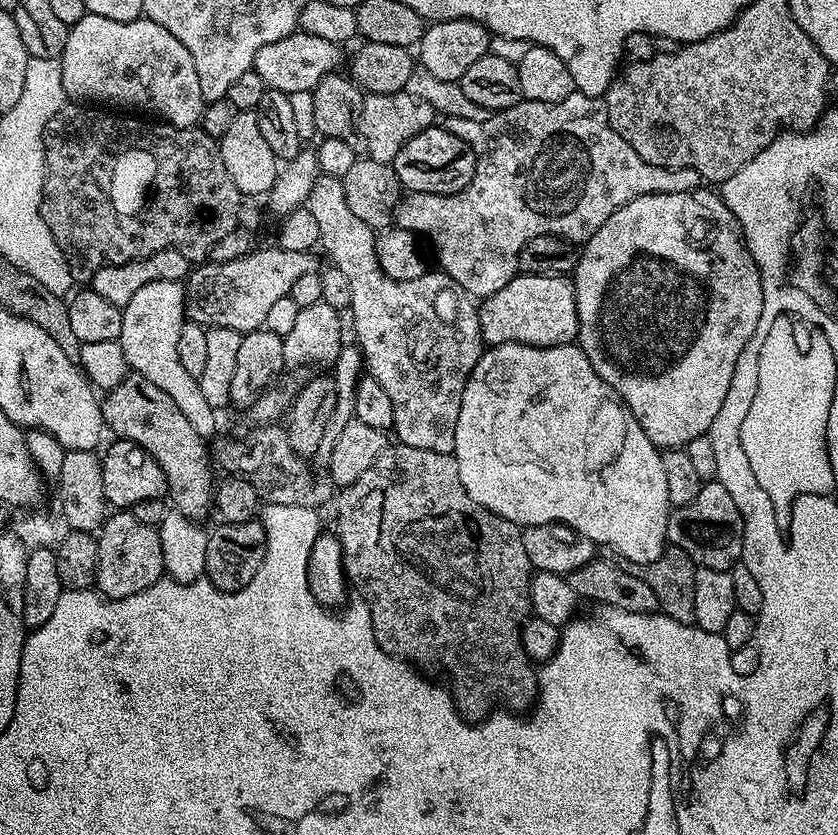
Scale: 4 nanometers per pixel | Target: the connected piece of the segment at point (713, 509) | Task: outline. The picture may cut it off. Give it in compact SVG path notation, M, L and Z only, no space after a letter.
M717 479L701 483L698 498L681 508L672 508L668 518L668 544L685 552L697 566L710 570L731 572L735 564L742 560L742 538L744 537L744 516L734 506L734 498L730 498L730 490L722 486Z

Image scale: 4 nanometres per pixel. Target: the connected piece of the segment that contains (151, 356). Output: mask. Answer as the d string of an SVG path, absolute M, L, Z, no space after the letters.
M181 281L150 282L149 285L142 286L123 309L119 341L126 354L129 369L153 382L160 390L165 390L178 406L178 410L182 410L182 414L189 419L194 430L206 440L217 433L218 414L203 397L199 379L188 373L178 355L178 338L181 337L181 328L186 323L186 303L186 288Z

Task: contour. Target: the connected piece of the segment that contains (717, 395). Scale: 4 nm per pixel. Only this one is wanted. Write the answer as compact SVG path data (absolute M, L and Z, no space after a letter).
M697 190L694 192L675 192L674 194L646 194L630 201L616 212L615 217L605 227L598 229L588 240L583 241L578 252L576 270L571 277L572 289L576 292L576 309L578 310L578 326L580 349L590 358L590 366L612 389L617 392L624 405L634 414L638 426L650 438L655 448L661 450L687 449L694 438L707 435L712 429L714 418L718 418L718 410L722 410L722 402L726 402L726 394L730 390L730 382L734 378L734 366L738 366L738 358L744 349L744 342L758 330L762 318L762 282L760 267L754 262L752 249L745 244L736 213L728 209L727 203L720 200L712 192Z

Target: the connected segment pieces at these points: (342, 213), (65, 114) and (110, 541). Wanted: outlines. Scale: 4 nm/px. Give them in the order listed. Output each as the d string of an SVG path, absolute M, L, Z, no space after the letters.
M321 175L310 190L306 207L310 214L314 214L314 222L318 222L319 247L325 248L332 259L329 261L342 270L346 278L350 278L350 315L356 327L355 343L362 353L362 364L367 375L382 382L382 390L386 390L394 406L392 428L396 432L395 439L406 446L418 446L418 450L455 453L462 390L466 390L466 382L482 355L477 301L442 270L428 270L424 276L413 280L393 280L388 277L376 257L377 233L350 211L343 183L337 177Z
M68 102L50 118L44 131L44 197L40 209L70 266L73 281L91 281L102 266L141 260L167 248L177 248L190 262L207 261L214 242L241 223L242 197L238 186L230 182L226 166L222 166L219 143L199 126L175 128L128 114L116 115L120 116L111 116L96 106Z
M116 510L105 519L98 533L98 570L95 587L109 600L138 594L165 575L162 542L155 527L140 522L132 510Z

